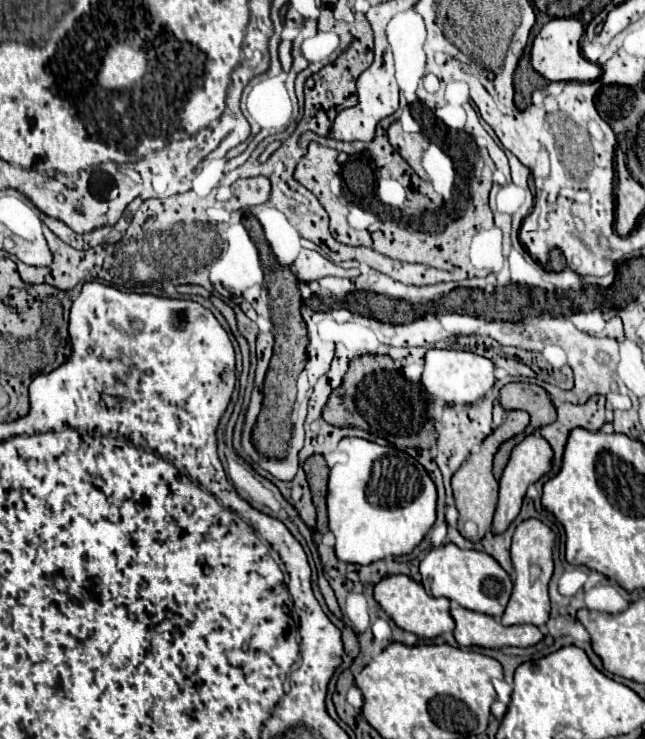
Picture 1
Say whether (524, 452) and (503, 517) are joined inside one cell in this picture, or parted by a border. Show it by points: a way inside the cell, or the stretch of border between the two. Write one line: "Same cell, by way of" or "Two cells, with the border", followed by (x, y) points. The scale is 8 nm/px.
Same cell, by way of (502, 515)

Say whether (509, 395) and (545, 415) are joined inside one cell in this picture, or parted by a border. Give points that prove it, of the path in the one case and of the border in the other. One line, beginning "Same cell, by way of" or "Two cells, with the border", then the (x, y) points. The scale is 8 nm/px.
Same cell, by way of (527, 402)

